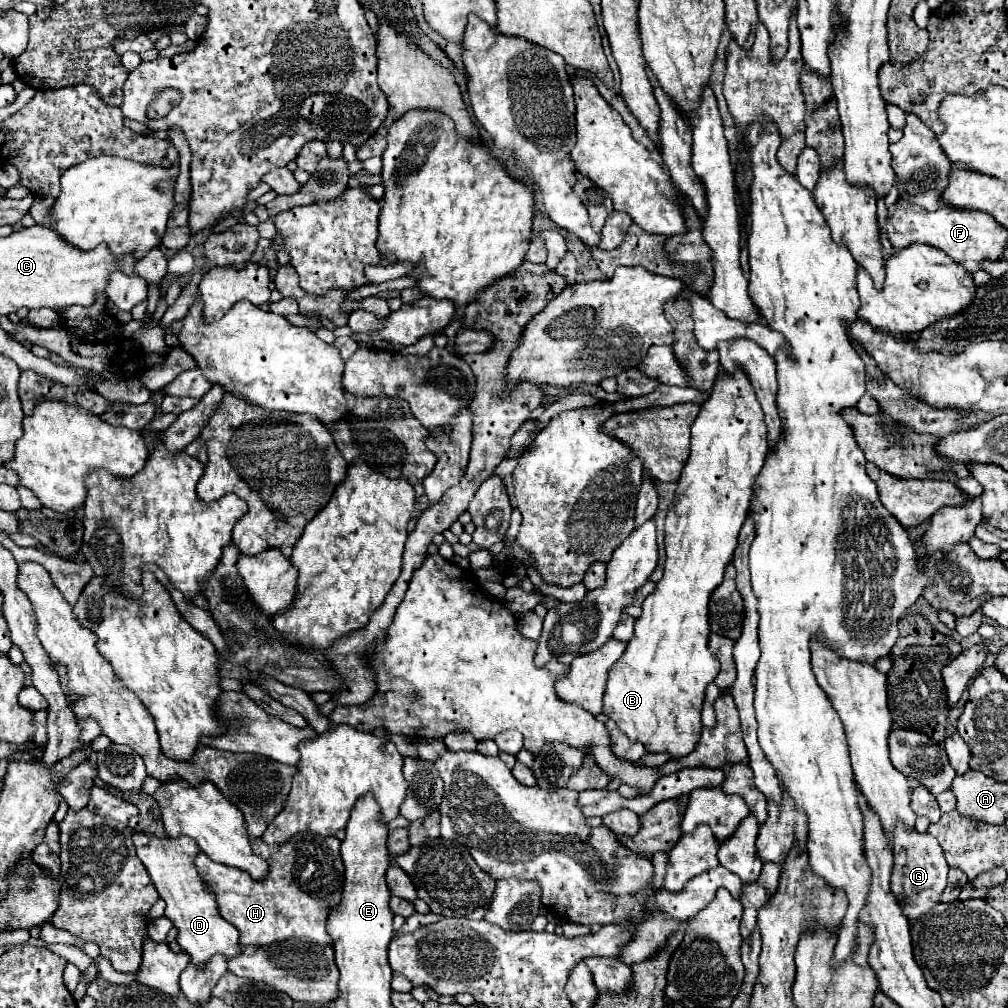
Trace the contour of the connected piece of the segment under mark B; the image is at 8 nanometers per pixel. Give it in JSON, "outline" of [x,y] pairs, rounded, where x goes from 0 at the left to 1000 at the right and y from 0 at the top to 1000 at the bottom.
{"outline":[[[717,368],[717,376],[709,378],[703,396],[695,402],[695,408],[686,424],[686,451],[672,479],[668,501],[660,513],[662,555],[658,574],[640,594],[638,610],[630,618],[630,628],[624,634],[616,654],[604,666],[598,691],[598,707],[608,713],[624,733],[636,735],[644,747],[664,747],[672,753],[684,749],[693,735],[693,725],[697,723],[695,699],[699,693],[699,684],[713,668],[713,656],[701,642],[701,600],[707,584],[717,576],[719,561],[727,555],[733,525],[741,515],[747,493],[747,477],[759,459],[761,447],[763,439],[757,408],[749,396],[745,380],[741,380],[741,372],[737,372],[737,368],[721,372]]]}

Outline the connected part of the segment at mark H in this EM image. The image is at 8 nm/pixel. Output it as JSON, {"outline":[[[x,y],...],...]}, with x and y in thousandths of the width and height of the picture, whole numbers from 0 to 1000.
{"outline":[[[293,828],[293,832],[287,832],[285,836],[279,836],[277,840],[265,840],[265,836],[261,836],[259,830],[253,830],[251,844],[259,848],[267,858],[265,870],[259,874],[251,874],[239,862],[213,856],[201,846],[193,850],[193,860],[197,864],[197,870],[203,874],[207,886],[213,888],[213,896],[221,912],[225,912],[237,922],[239,938],[269,938],[273,934],[289,932],[289,930],[303,930],[303,932],[322,938],[322,936],[328,936],[328,930],[322,924],[326,900],[336,896],[338,882],[340,882],[340,856],[336,848],[336,838],[338,834],[334,830]]]}

